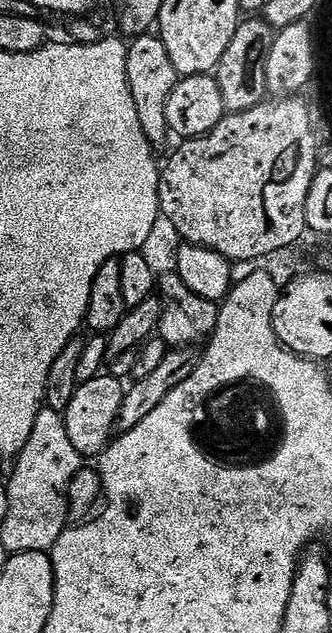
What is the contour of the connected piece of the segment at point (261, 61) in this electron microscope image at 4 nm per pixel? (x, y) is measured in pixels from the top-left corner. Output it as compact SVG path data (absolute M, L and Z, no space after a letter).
M263 18L241 19L234 39L230 42L230 46L226 46L226 54L222 54L222 62L218 62L214 73L222 90L225 113L245 112L264 103L266 99L264 91L267 90L268 84L270 88L266 64L268 55L272 53L273 43L274 29Z

